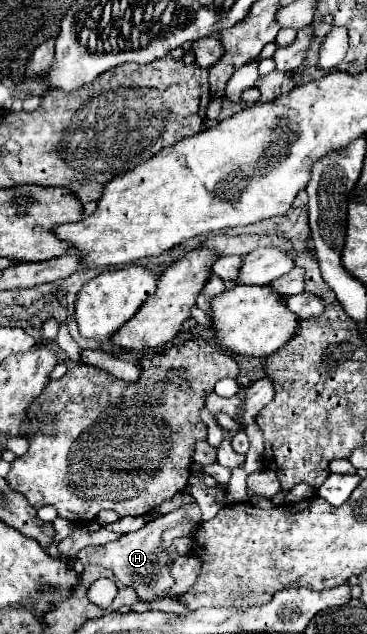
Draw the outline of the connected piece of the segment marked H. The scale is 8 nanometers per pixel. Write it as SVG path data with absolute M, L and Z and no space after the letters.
M197 501L187 503L187 505L175 509L167 515L157 517L155 521L147 523L139 531L123 535L117 543L107 543L107 545L101 545L101 547L85 547L77 555L77 559L85 565L95 563L95 565L101 565L105 569L111 569L113 573L117 573L117 579L121 579L123 585L133 587L137 591L139 601L149 603L151 599L155 599L159 593L167 591L173 585L173 577L167 571L167 565L169 565L171 559L169 559L169 553L165 549L161 549L161 533L165 529L171 529L171 527L179 525L183 519L189 519L189 521L195 521L195 523L201 521L201 509L199 509Z

